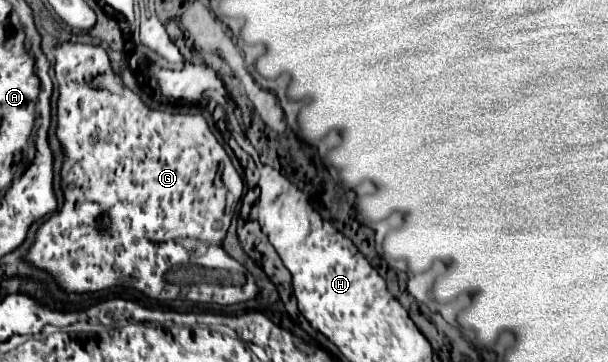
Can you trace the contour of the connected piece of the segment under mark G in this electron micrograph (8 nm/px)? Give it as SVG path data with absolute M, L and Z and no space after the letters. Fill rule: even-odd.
M60 45L56 49L56 63L54 63L54 71L56 71L56 81L60 85L60 97L58 97L58 129L56 135L60 139L60 143L66 149L66 161L62 165L62 181L64 181L64 191L66 191L66 199L64 205L58 213L54 213L46 223L42 223L42 227L36 233L36 241L30 247L26 259L40 267L46 269L48 273L54 275L54 279L60 283L60 287L64 287L66 291L74 291L74 293L86 293L86 291L100 291L100 289L108 289L114 285L116 277L132 277L136 275L136 287L140 291L144 291L148 297L166 301L166 299L186 299L186 301L198 301L198 303L220 303L220 305L232 305L232 303L242 303L248 301L252 297L256 297L258 287L254 283L254 277L244 271L244 267L230 257L224 247L222 247L222 239L224 233L230 225L228 219L232 219L236 203L242 195L242 179L240 175L234 171L234 175L226 181L226 179L218 179L216 189L214 189L214 177L218 177L218 173L222 173L222 165L220 161L230 161L230 157L226 155L224 147L216 141L216 137L210 133L208 123L202 115L182 115L182 113L164 113L158 109L148 109L140 97L136 93L132 93L130 89L124 87L122 79L112 71L110 67L110 59L106 55L106 51L98 45ZM226 193L232 193L232 203L226 209Z

